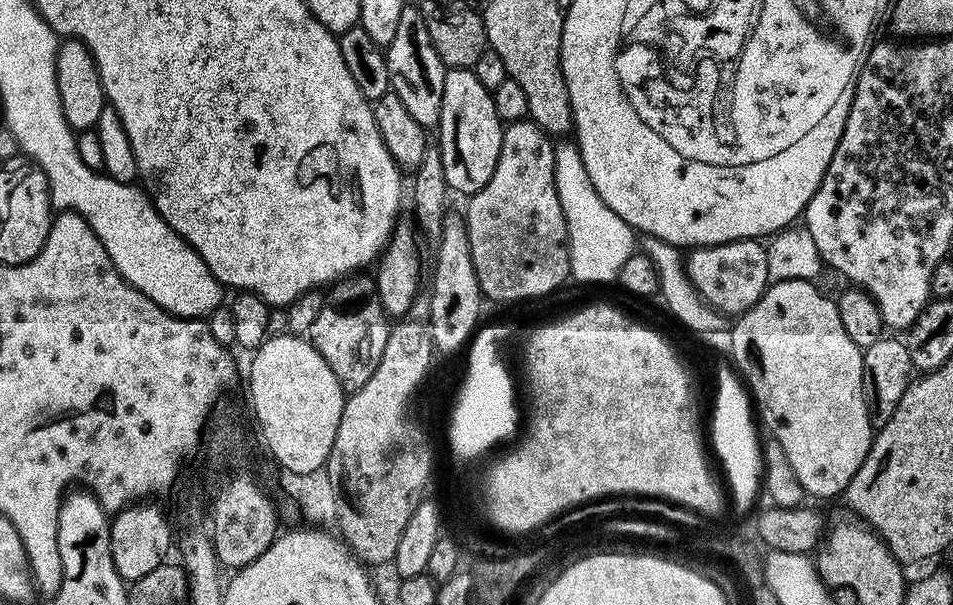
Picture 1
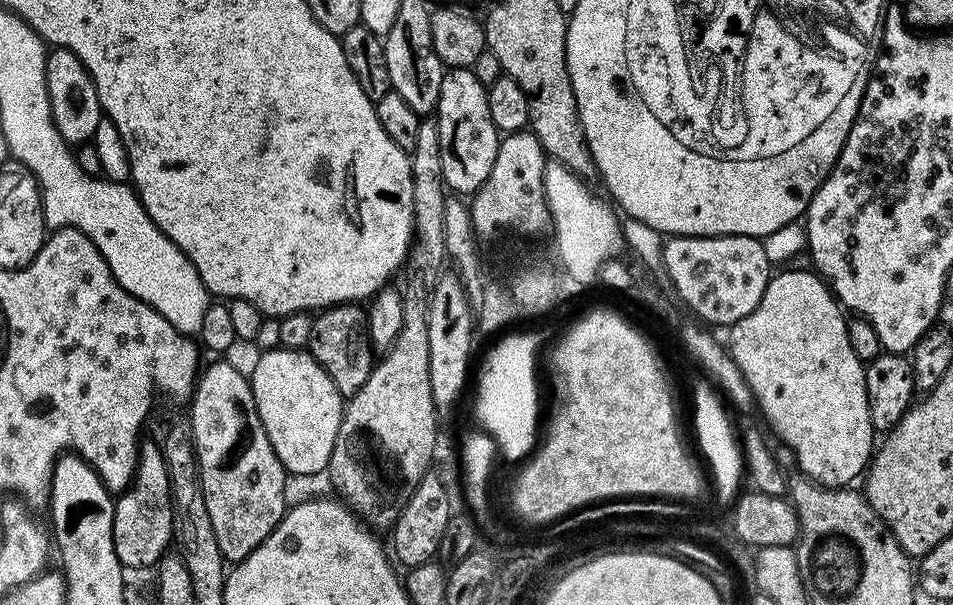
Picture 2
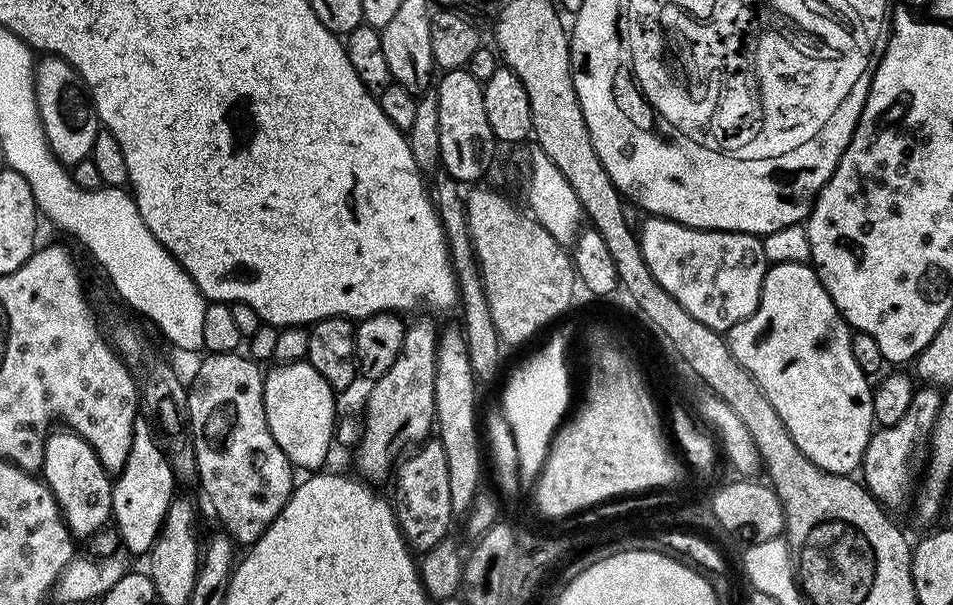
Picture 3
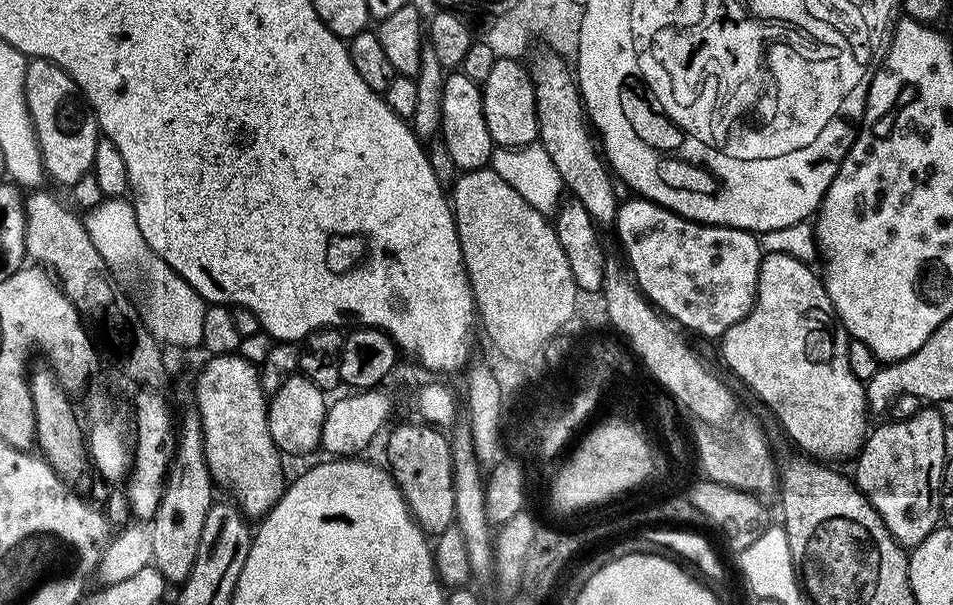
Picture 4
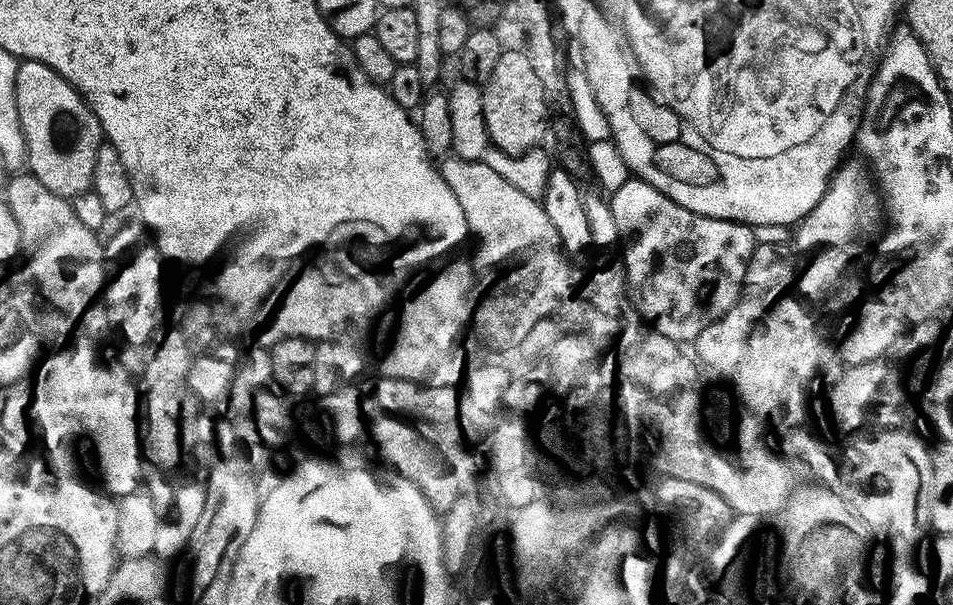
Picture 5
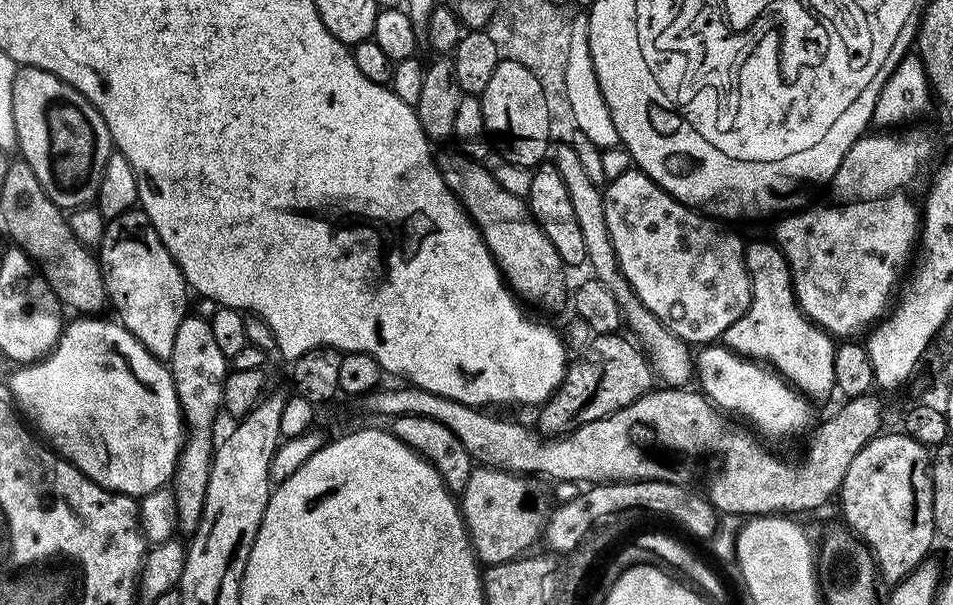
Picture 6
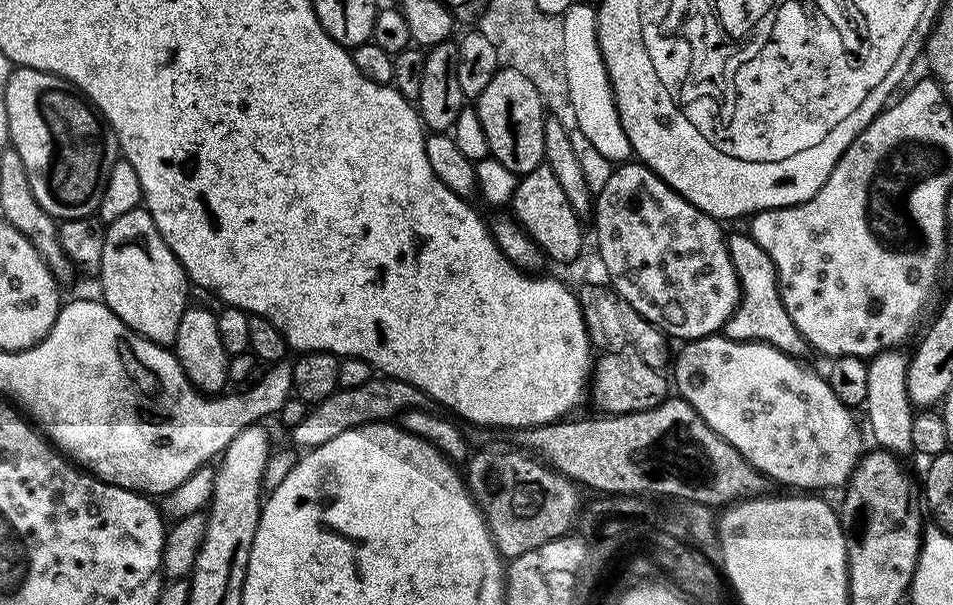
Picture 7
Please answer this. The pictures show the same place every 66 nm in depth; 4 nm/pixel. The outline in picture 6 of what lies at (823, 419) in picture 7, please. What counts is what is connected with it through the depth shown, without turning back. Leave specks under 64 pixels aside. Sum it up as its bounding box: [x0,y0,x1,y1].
[694,343,812,437]

